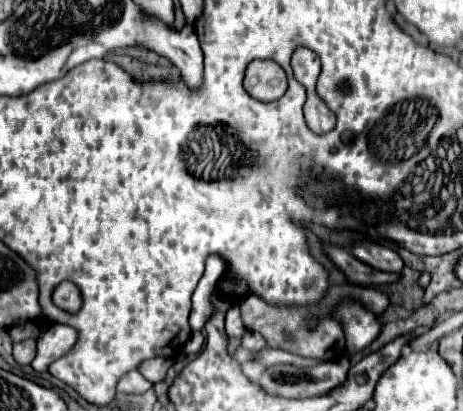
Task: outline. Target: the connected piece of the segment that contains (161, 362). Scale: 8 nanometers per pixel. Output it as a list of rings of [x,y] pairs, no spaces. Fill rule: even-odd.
[[[149,358],[149,360],[141,362],[141,364],[137,366],[137,370],[139,370],[149,382],[155,384],[155,382],[161,382],[161,380],[165,378],[169,366],[171,366],[171,362],[165,360],[165,358]]]

